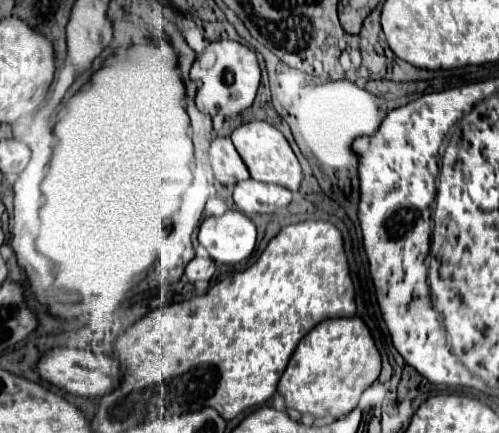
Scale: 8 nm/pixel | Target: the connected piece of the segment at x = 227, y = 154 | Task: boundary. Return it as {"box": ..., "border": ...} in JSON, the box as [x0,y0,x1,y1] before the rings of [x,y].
{"box":[209,138,249,184],"border":[[[215,138],[209,148],[209,164],[213,176],[223,184],[237,184],[241,180],[249,180],[249,170],[235,150],[231,138]]]}

